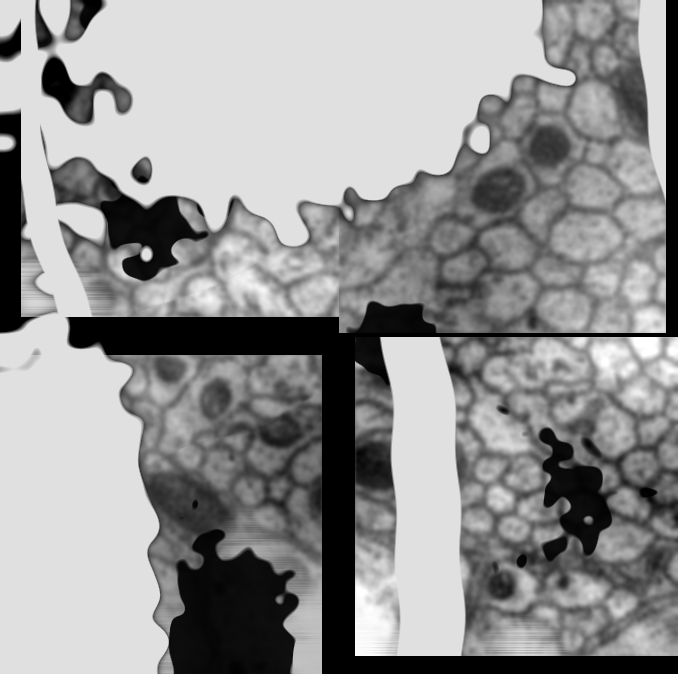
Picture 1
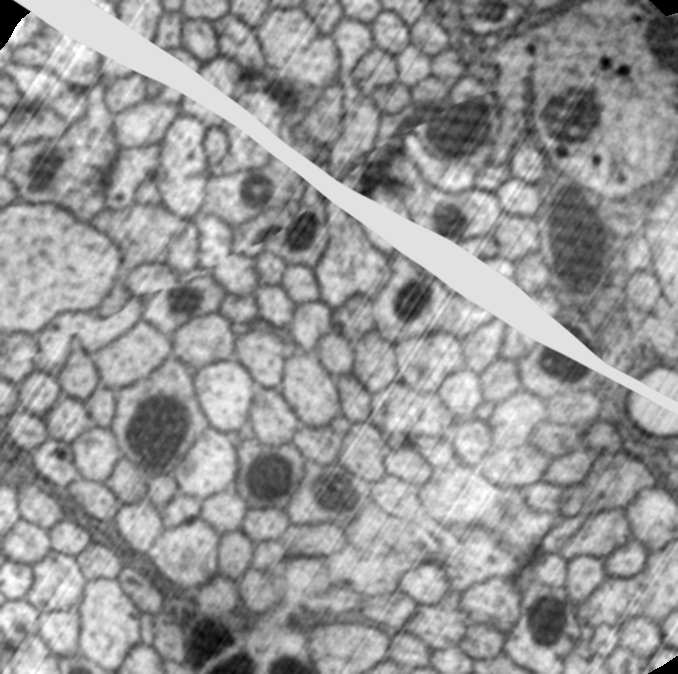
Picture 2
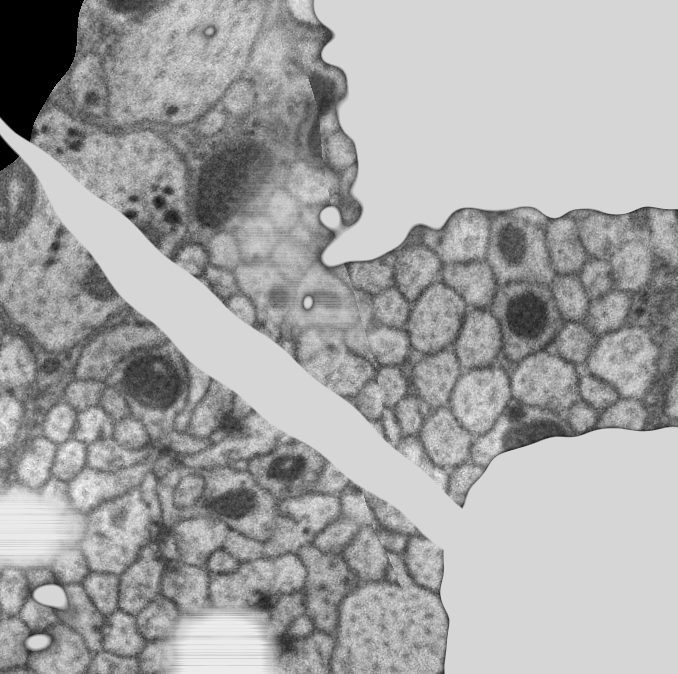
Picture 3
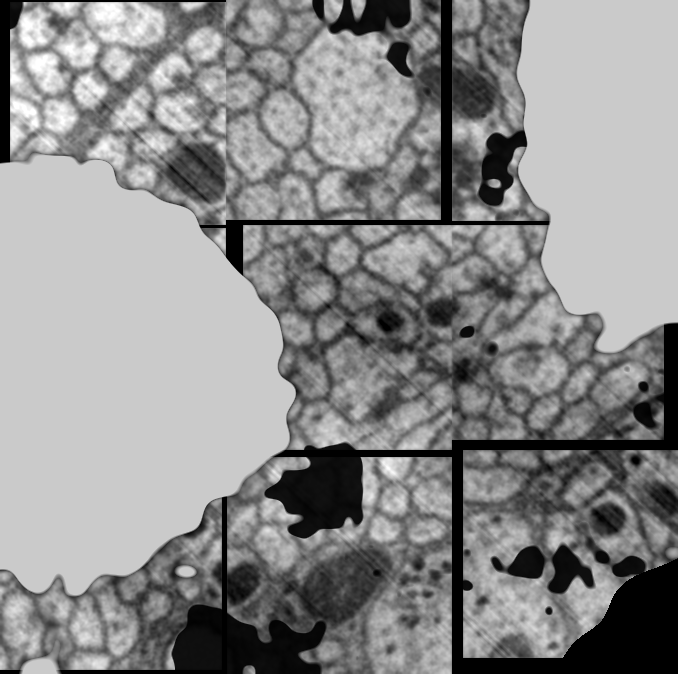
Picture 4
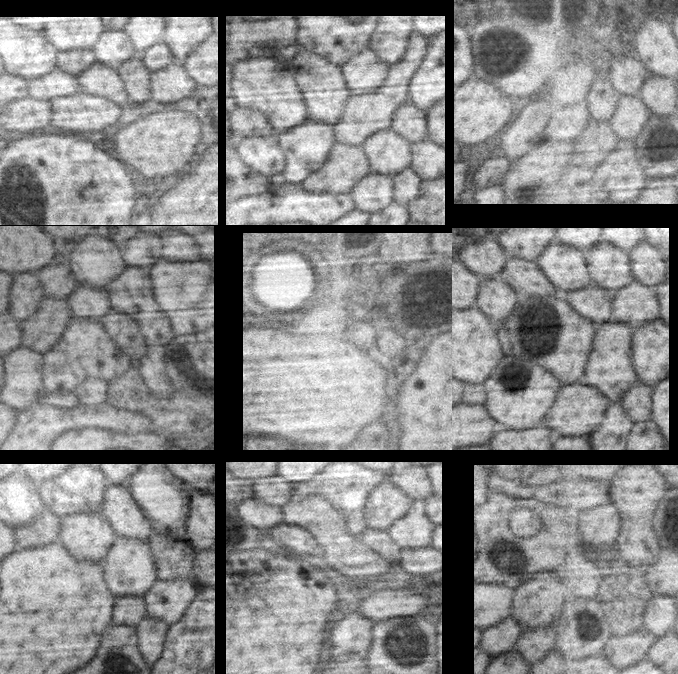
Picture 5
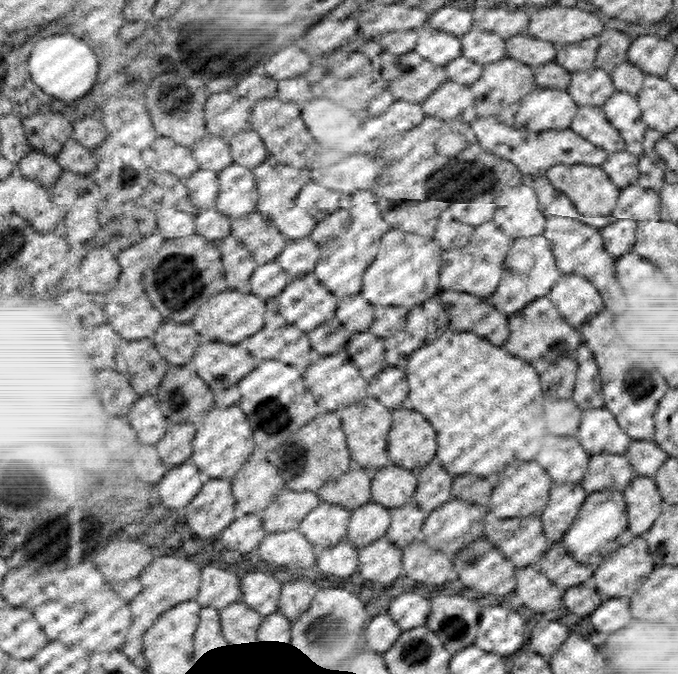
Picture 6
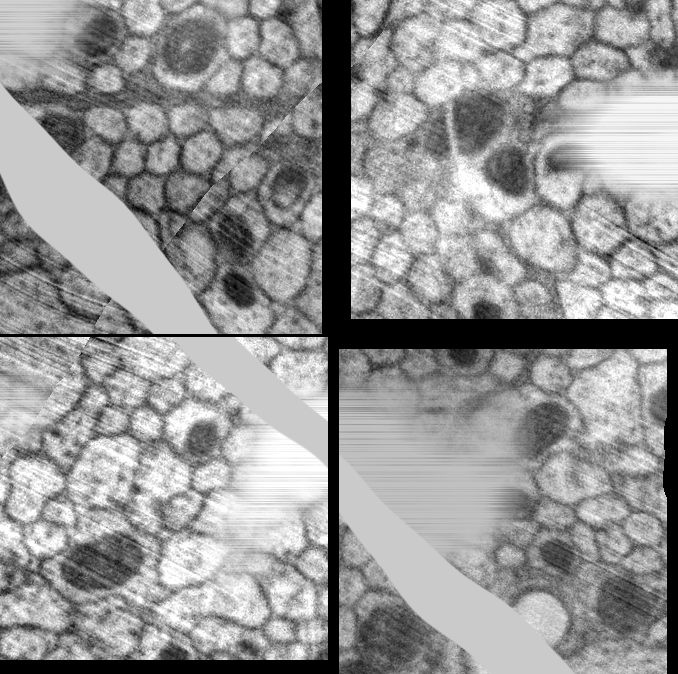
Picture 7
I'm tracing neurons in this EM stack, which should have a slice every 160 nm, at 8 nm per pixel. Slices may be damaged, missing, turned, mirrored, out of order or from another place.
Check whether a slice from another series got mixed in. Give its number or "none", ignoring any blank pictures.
none

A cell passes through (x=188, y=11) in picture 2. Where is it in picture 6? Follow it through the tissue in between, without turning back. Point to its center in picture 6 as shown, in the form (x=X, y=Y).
(x=624, y=167)

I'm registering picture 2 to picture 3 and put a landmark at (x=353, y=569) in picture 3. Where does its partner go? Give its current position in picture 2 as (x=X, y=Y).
(x=148, y=261)

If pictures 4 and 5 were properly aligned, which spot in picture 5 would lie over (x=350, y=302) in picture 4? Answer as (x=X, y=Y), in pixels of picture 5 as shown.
(x=121, y=288)

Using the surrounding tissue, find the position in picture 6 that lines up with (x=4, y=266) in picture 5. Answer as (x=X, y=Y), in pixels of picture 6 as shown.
(x=217, y=299)

